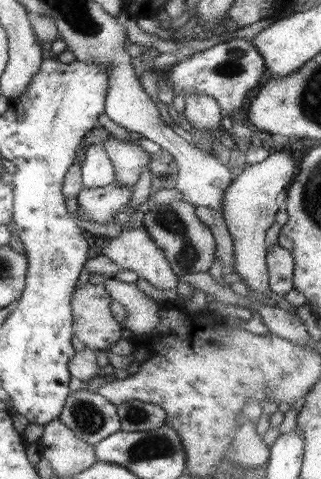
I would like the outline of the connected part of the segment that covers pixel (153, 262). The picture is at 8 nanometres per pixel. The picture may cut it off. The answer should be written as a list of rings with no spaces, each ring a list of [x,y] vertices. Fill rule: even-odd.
[[[143,226],[130,231],[121,231],[116,237],[106,239],[101,247],[101,254],[113,261],[118,269],[137,273],[137,278],[147,280],[153,288],[165,290],[177,286],[178,276],[171,270],[163,252],[157,248],[157,244],[151,240]]]

